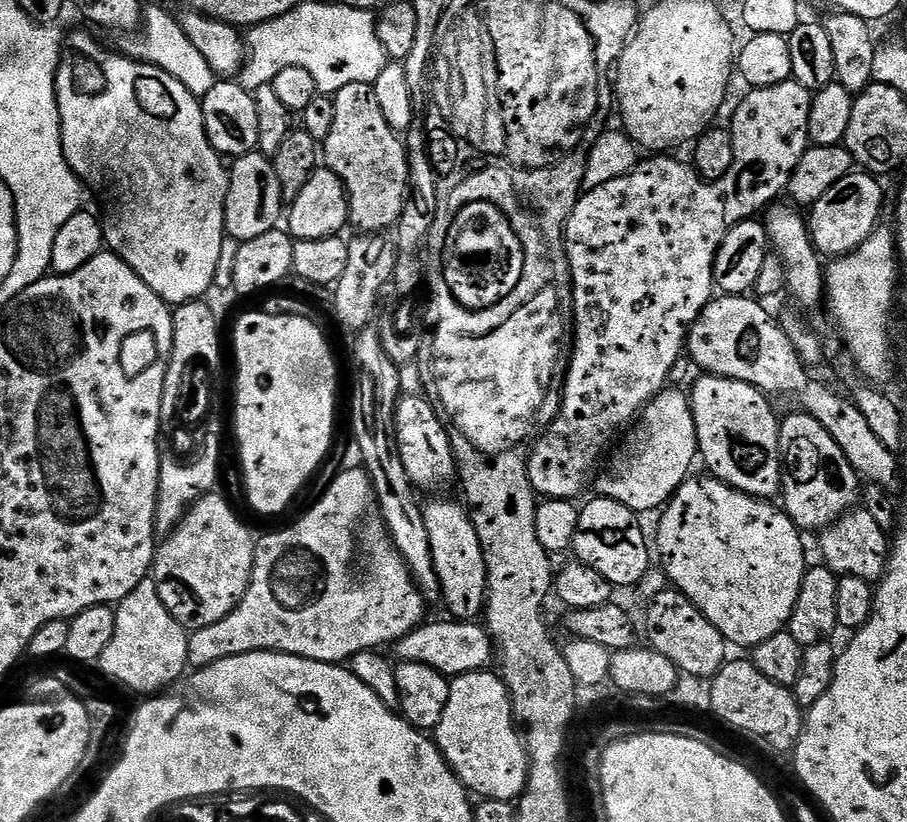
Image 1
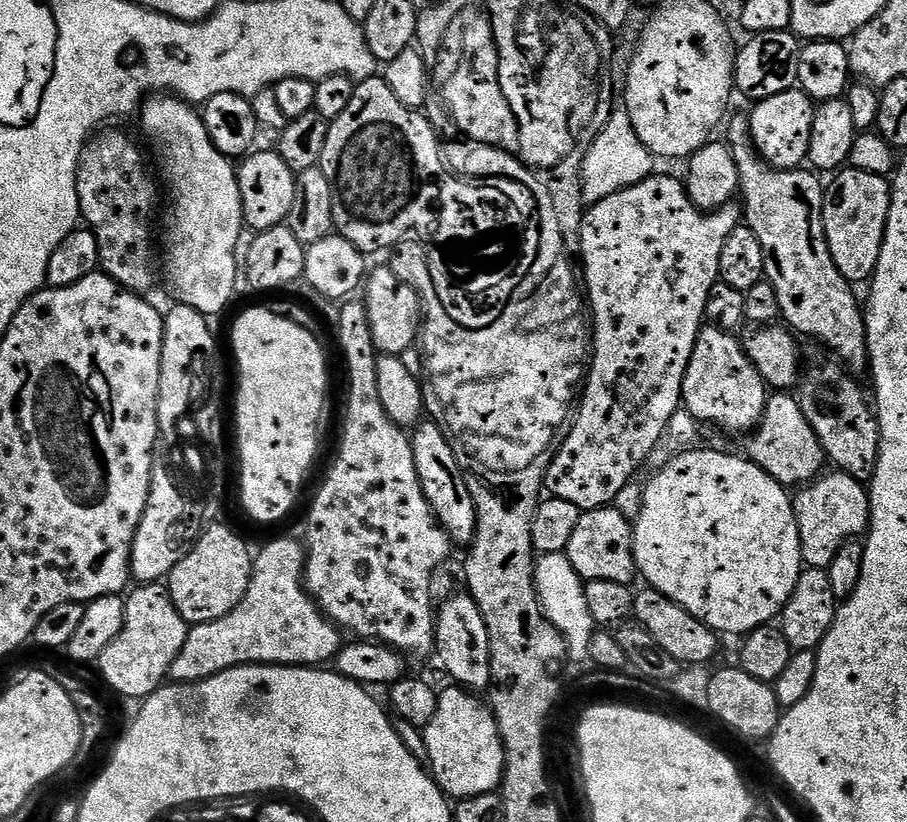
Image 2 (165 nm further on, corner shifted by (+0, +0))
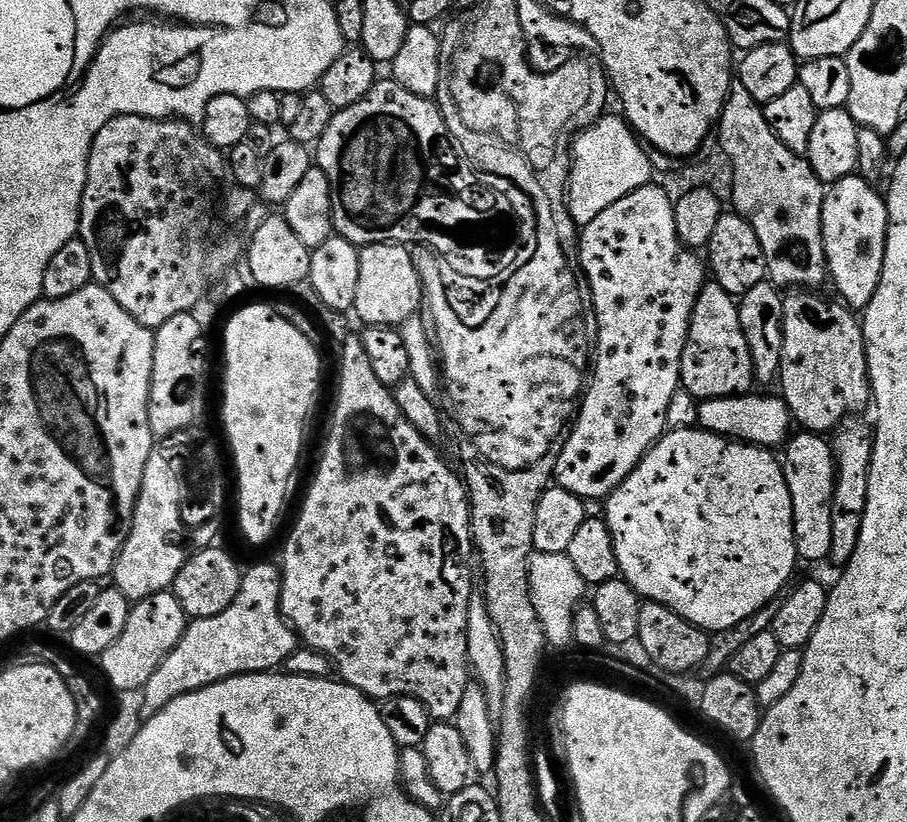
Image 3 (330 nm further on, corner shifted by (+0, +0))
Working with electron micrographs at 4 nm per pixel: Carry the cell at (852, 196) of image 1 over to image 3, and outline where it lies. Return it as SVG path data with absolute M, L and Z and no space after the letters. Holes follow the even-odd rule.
M853 174L842 178L837 184L827 189L822 206L822 234L828 259L828 274L831 283L836 283L836 288L840 291L839 299L853 310L867 308L882 278L882 266L886 254L886 234L888 233L888 205L885 197L881 193L879 196L876 192L879 191L873 185L866 183L858 174Z

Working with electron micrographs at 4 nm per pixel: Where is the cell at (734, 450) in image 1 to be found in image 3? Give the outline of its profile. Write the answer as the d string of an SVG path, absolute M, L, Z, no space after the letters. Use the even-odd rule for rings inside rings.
M715 282L705 283L692 311L688 341L684 344L680 383L697 401L742 396L754 388L752 355L742 330L740 310L734 297Z

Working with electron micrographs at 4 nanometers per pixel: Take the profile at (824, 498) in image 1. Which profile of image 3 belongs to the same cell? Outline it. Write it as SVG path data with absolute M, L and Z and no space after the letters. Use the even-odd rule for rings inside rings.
M751 392L742 396L702 400L699 401L698 407L700 407L698 424L704 431L769 450L781 447L789 439L794 426L789 408L781 397L774 394L760 396L758 392Z

